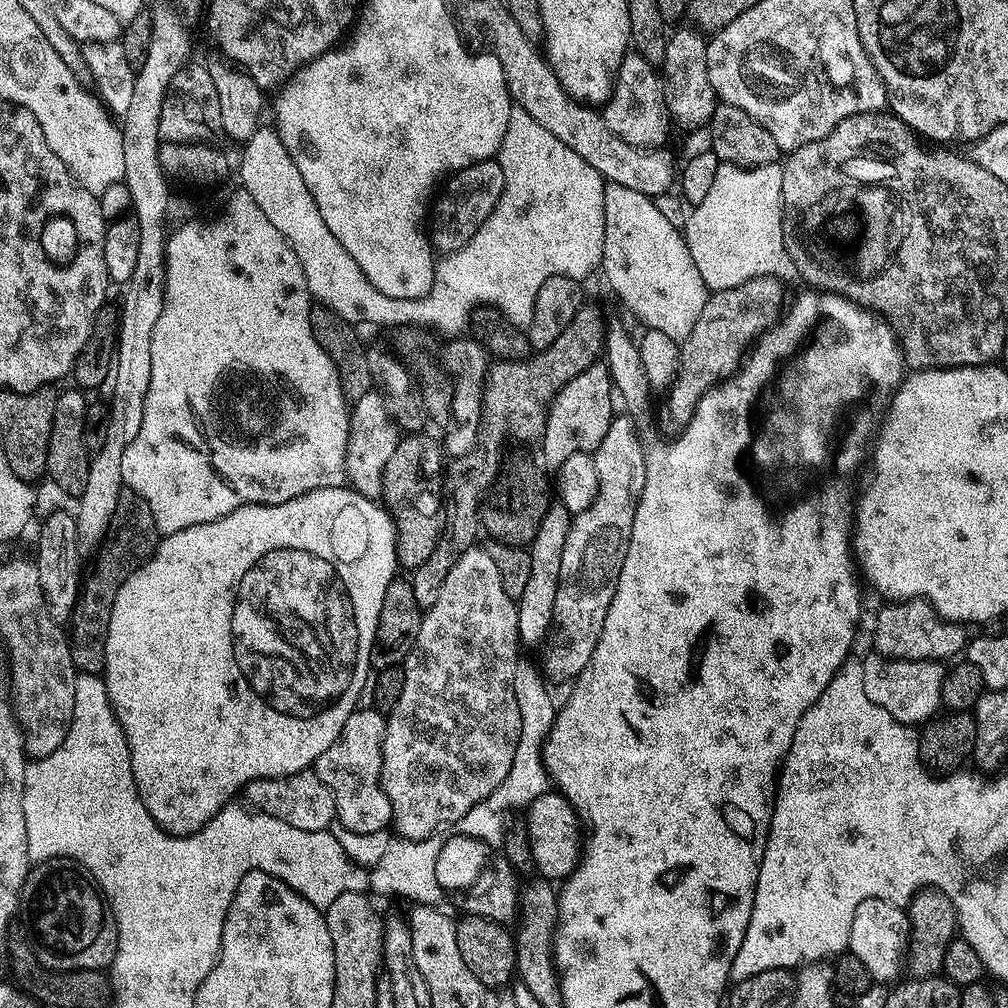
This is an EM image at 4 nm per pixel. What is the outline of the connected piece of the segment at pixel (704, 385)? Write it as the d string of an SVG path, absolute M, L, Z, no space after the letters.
M759 276L742 286L709 295L694 322L694 330L678 344L680 361L676 363L672 397L668 400L674 411L692 413L709 388L727 380L736 371L749 344L769 327L768 319L780 304L781 287L777 277Z

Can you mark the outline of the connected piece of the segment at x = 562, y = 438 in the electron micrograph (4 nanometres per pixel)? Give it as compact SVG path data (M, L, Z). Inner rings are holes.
M604 366L588 368L578 374L578 378L570 378L570 382L562 386L562 390L552 400L545 428L544 464L549 469L559 469L566 462L566 458L570 458L570 454L595 453L602 438L606 438L606 430L610 430L614 415L612 400L614 401L614 389L611 375Z

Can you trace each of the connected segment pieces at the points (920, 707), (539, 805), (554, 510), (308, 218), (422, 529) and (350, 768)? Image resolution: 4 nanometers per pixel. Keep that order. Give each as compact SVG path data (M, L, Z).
M879 654L863 657L862 686L866 686L866 698L898 722L913 726L923 725L941 711L940 695L944 681L945 665L939 660L891 660Z
M558 790L543 792L534 803L526 809L526 823L528 826L528 841L532 851L532 862L535 871L545 880L563 882L572 875L572 871L580 865L582 855L582 821L576 814L576 808Z
M554 502L546 510L546 518L542 518L542 526L538 528L538 534L533 538L528 553L530 554L530 579L526 582L526 590L522 590L516 606L518 614L518 634L521 645L528 644L543 645L548 639L548 634L552 630L552 619L554 618L554 597L558 595L558 582L562 574L562 550L566 547L566 534L570 534L573 513L566 510L566 506L559 502Z
M261 126L243 145L244 153L240 156L240 180L243 191L254 198L258 210L270 218L274 230L286 238L286 242L294 250L298 262L302 266L302 274L306 274L308 293L317 305L330 309L343 320L353 326L360 326L365 320L368 324L410 324L414 320L413 301L395 300L382 290L378 290L362 274L362 266L342 250L338 238L326 230L326 222L322 222L322 214L318 214L318 206L314 206L314 198L310 198L310 190L306 190L306 182L302 182L302 174L298 174L298 166L294 166L294 158L290 154L275 127Z
M417 432L414 436L405 435L401 439L385 466L384 484L392 484L392 488L384 488L382 500L396 523L397 561L406 570L426 562L440 540L440 530L436 527L436 515L441 512L436 506L440 455L437 438Z
M357 707L356 711L346 718L342 734L334 738L333 744L318 758L314 771L334 794L336 820L343 831L354 834L369 834L387 829L392 824L392 806L390 798L384 793L380 784L382 774L382 748L388 725L385 713L377 708Z

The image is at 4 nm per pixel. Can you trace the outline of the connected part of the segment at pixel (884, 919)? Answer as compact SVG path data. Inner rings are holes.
M866 898L866 902L858 902L848 922L847 951L856 955L866 966L873 981L888 986L897 979L895 976L899 974L900 968L902 972L905 967L911 931L907 911L901 905L892 904L882 898Z

